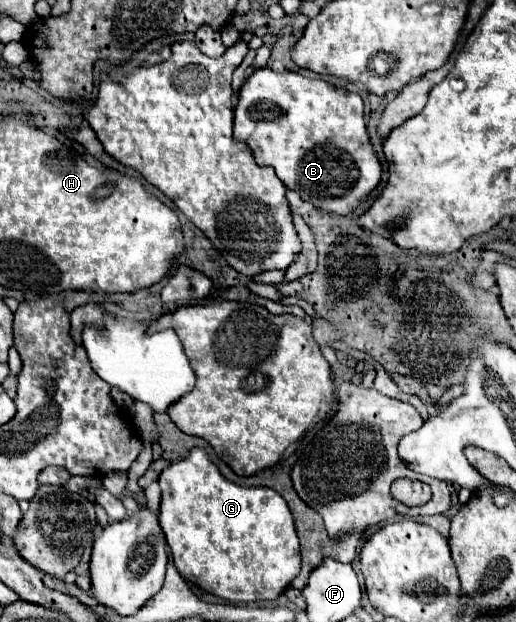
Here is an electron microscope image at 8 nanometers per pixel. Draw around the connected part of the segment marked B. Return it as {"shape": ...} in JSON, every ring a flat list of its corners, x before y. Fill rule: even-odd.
{"shape":[[270,67,256,69,242,85,234,111,234,139,246,141,258,165,270,165,280,181,312,201,314,207,336,215,352,213,380,183,382,167,370,145,364,125,364,105,358,93,338,89,322,79,306,79,298,73,276,73]]}

